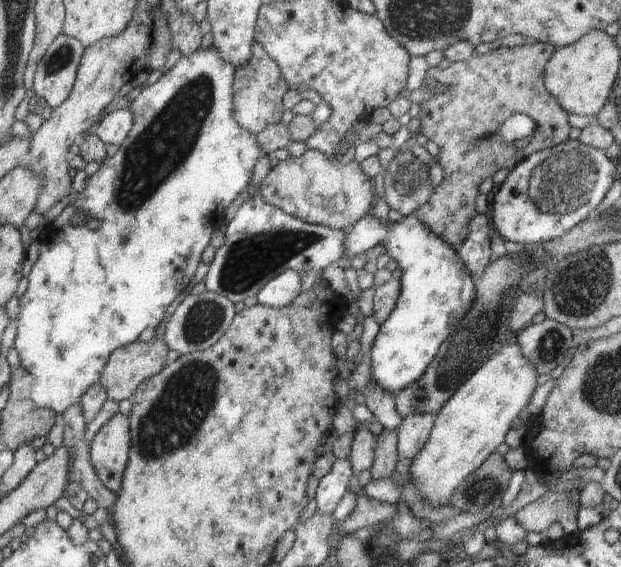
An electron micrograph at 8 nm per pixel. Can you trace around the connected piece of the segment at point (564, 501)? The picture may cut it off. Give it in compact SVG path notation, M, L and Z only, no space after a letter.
M546 491L534 503L522 507L514 518L526 531L538 531L546 535L553 523L560 523L564 534L577 533L580 531L576 523L578 511L570 501L570 495L575 491Z

